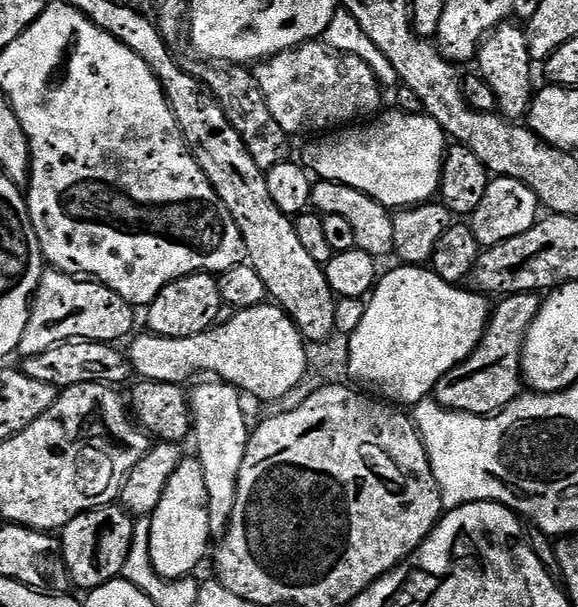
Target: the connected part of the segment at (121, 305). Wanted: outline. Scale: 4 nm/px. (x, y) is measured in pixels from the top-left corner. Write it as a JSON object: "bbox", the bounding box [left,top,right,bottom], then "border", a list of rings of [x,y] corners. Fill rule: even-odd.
{"bbox":[18,270,137,357],"border":[[[55,270],[45,271],[40,278],[40,284],[36,287],[36,294],[30,301],[30,311],[26,330],[22,330],[22,342],[18,352],[21,357],[42,354],[50,350],[56,344],[65,344],[68,340],[101,340],[103,344],[120,342],[120,339],[131,337],[136,324],[137,309],[127,304],[114,290],[91,278],[77,278],[68,275],[67,272]]]}

